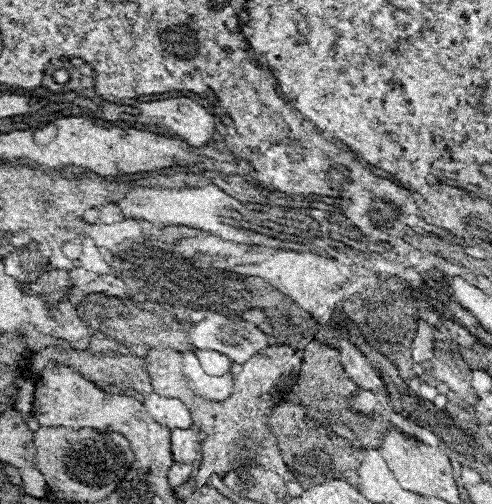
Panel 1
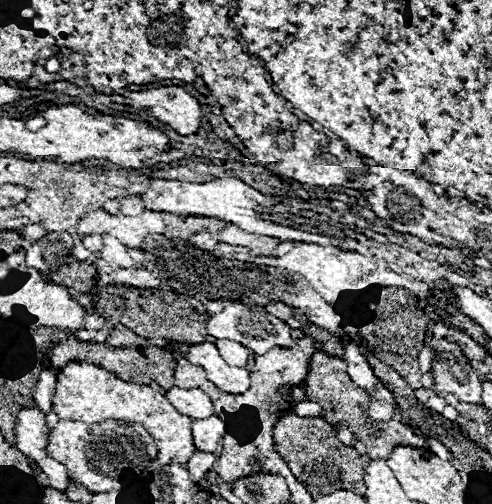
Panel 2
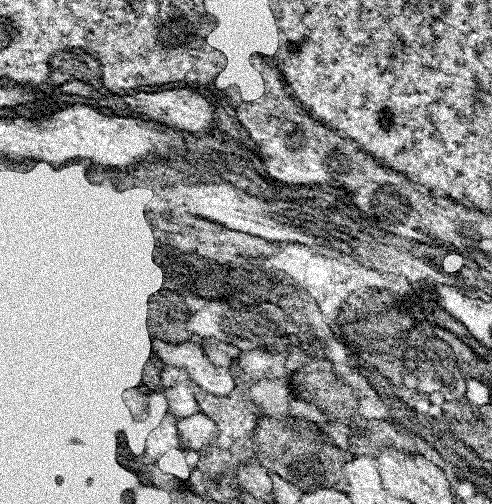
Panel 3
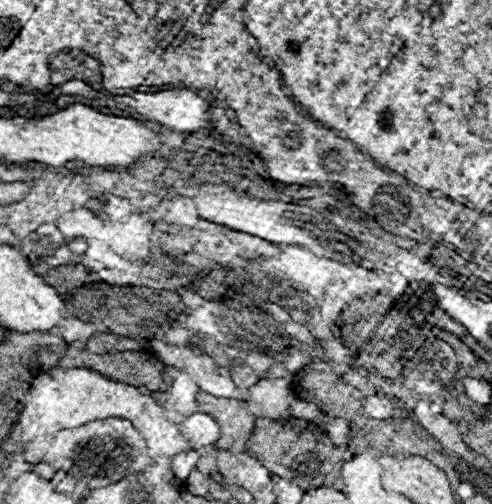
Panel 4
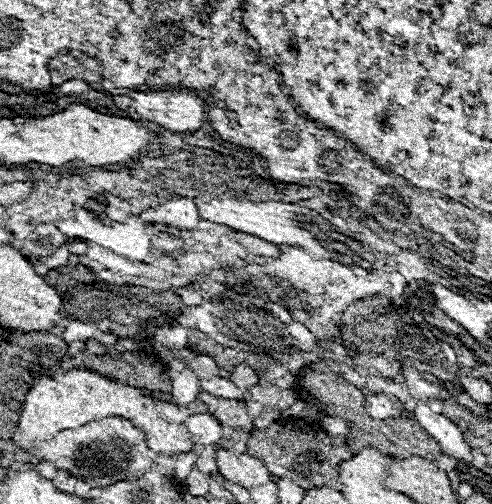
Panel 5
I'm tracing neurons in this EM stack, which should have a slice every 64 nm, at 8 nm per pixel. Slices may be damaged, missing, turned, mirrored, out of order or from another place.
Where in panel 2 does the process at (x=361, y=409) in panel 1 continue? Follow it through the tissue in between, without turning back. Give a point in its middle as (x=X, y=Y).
(x=383, y=412)

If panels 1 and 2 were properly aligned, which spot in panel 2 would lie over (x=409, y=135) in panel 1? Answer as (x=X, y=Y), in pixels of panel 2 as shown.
(x=400, y=124)

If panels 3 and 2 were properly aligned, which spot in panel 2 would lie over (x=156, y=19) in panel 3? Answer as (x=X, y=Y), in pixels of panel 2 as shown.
(x=141, y=18)

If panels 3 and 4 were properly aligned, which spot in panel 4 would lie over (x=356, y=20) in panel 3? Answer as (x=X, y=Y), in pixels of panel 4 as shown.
(x=356, y=20)

